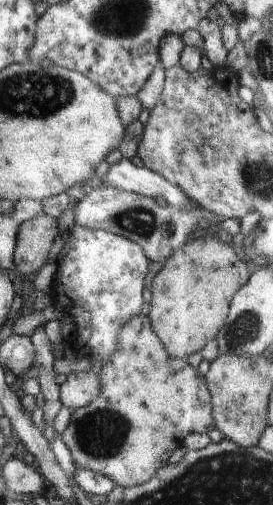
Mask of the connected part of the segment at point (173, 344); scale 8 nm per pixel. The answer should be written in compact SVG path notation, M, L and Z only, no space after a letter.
M210 234L188 241L167 259L162 269L152 279L150 289L152 297L147 305L147 314L151 318L151 328L172 358L184 360L215 339L218 331L226 323L230 301L234 299L235 293L248 283L248 277L250 277L248 265L236 255L230 244Z

